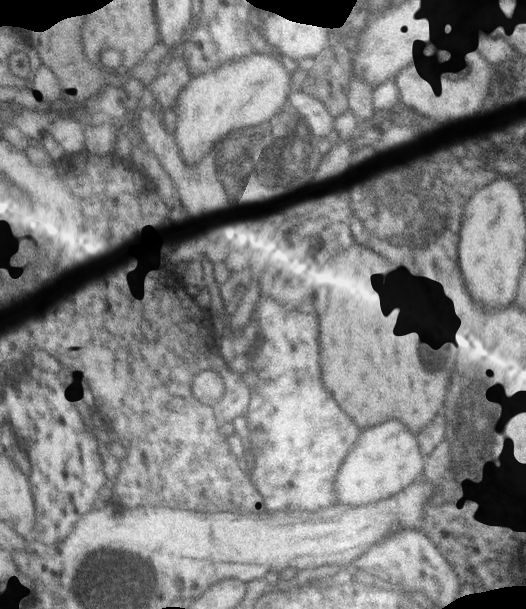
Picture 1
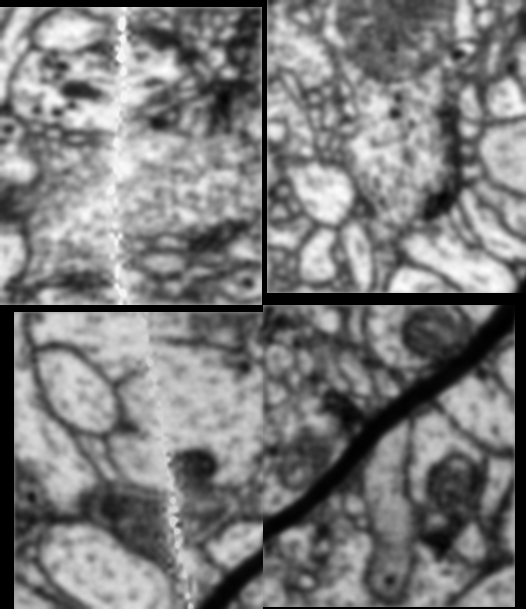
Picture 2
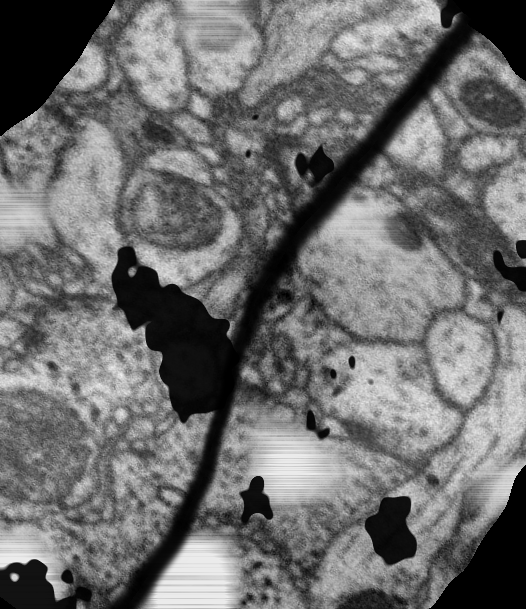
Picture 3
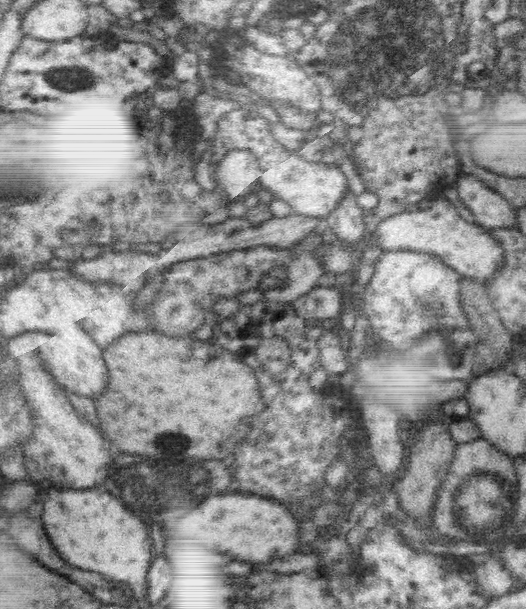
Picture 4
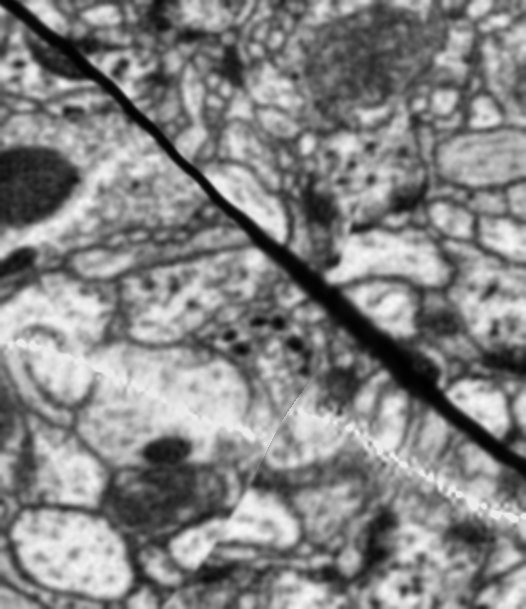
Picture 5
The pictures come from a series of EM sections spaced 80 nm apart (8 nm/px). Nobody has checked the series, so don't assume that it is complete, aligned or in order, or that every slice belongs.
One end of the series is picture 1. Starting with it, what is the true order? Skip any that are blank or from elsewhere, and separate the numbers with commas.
1, 3, 2, 4, 5

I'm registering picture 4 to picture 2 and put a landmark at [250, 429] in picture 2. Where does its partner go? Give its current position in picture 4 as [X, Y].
[226, 413]

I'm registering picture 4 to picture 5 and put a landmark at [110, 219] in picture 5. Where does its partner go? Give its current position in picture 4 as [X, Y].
[93, 226]

